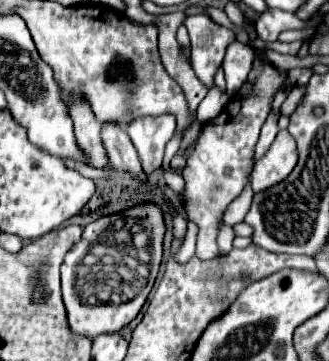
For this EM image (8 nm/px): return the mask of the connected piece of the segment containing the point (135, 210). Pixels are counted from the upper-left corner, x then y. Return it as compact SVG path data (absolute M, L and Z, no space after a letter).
M141 202L129 206L127 210L101 216L85 226L81 240L67 252L61 264L63 302L67 308L69 326L75 334L95 338L105 332L119 332L141 312L159 274L159 266L163 260L163 236L165 236L165 218L161 206L155 202Z

